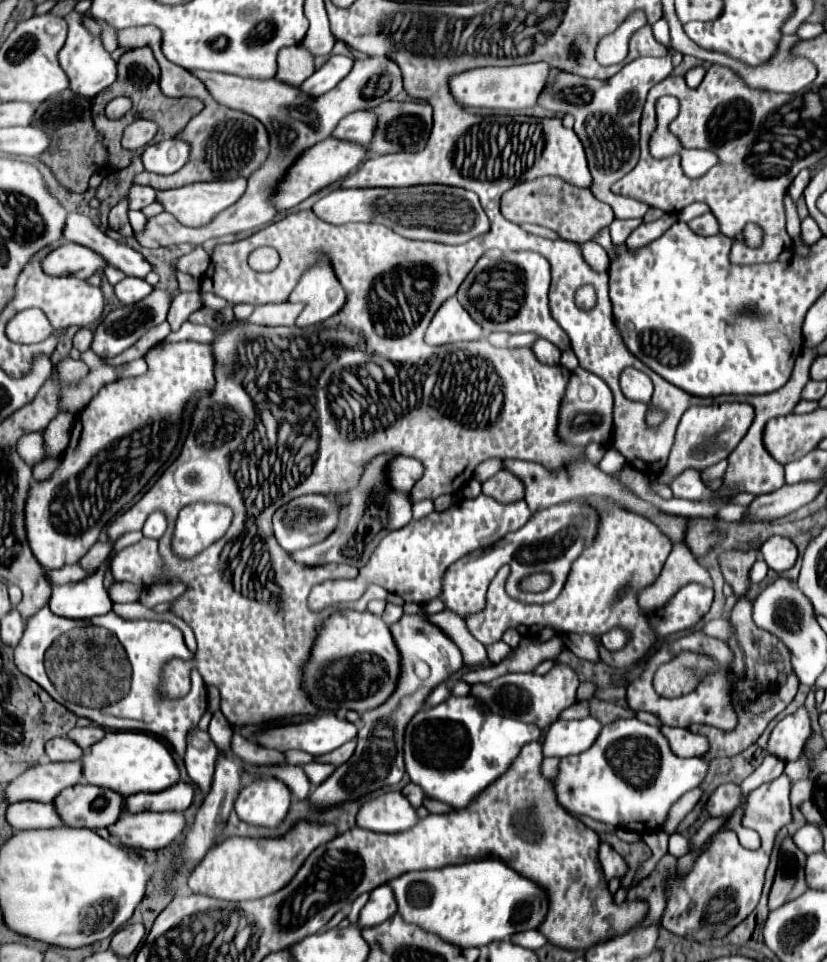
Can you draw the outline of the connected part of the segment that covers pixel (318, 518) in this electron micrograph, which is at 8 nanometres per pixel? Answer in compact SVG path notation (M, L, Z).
M319 494L293 498L291 502L281 506L273 514L275 538L277 538L279 546L285 552L289 552L289 554L295 552L295 550L303 550L307 546L313 546L313 544L325 540L327 534L333 532L335 526L337 526L337 504L333 500L329 500L329 498L325 498L325 496L319 496Z

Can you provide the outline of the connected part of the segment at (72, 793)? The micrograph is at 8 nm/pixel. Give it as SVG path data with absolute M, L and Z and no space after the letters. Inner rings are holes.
M77 784L73 788L65 788L65 792L57 796L55 804L57 812L65 816L65 826L85 826L91 830L115 824L117 818L125 812L125 798L121 794L91 784ZM97 796L103 796L109 802L107 808L101 812L95 812L91 808Z

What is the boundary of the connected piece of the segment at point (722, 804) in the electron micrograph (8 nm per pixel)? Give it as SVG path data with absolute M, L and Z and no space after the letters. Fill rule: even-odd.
M723 784L719 786L709 802L707 802L707 810L711 816L731 816L731 812L743 802L743 796L741 796L741 790L735 786L735 784Z

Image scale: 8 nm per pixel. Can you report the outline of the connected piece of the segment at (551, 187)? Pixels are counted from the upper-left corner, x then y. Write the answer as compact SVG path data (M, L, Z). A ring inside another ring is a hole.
M545 176L545 178L537 178L533 182L523 182L523 184L513 186L511 190L507 190L501 198L501 214L515 224L545 226L545 228L557 232L559 238L571 240L577 244L593 240L593 236L601 228L609 226L615 220L613 210L605 202L599 202L591 194L591 190L573 188L571 184L565 184L555 176Z

